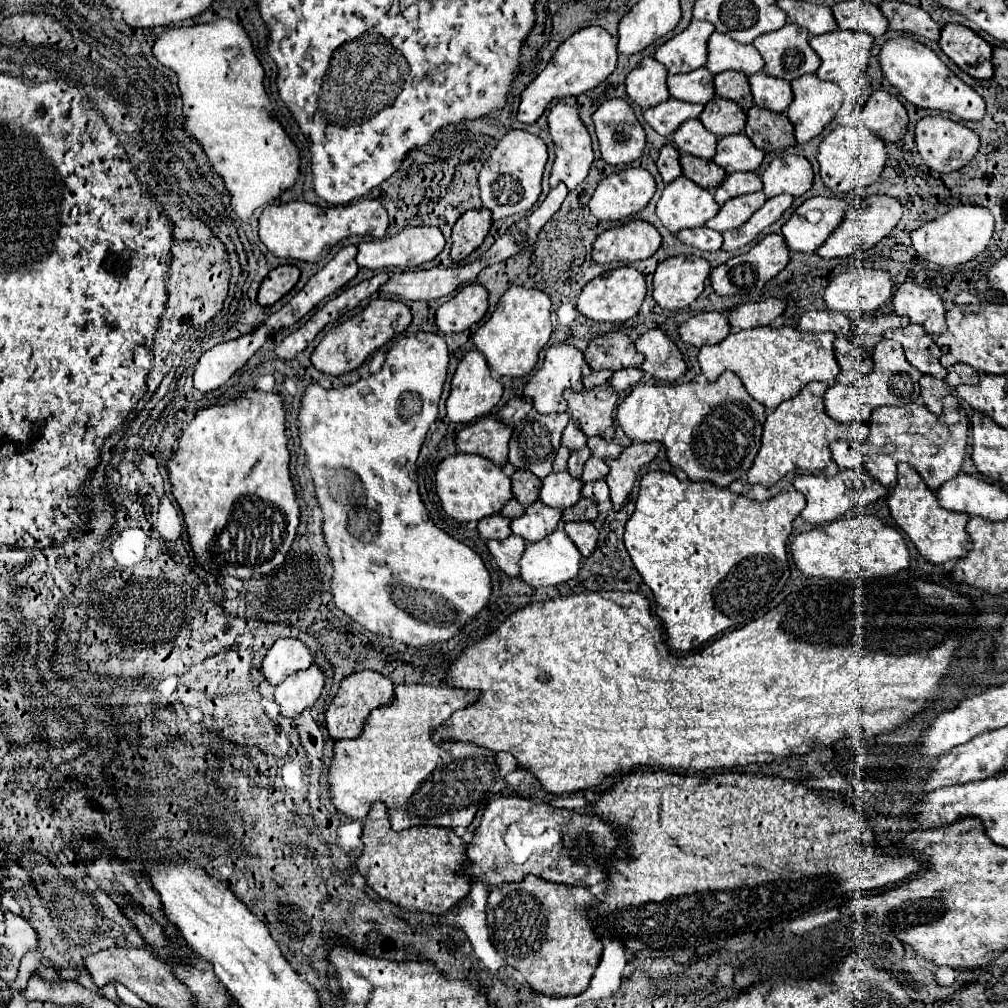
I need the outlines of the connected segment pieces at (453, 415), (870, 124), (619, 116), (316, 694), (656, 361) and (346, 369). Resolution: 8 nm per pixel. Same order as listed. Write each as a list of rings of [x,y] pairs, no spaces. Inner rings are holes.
[[[472,349],[458,363],[456,373],[452,377],[452,391],[450,391],[450,397],[446,399],[448,419],[454,423],[472,423],[472,421],[484,417],[486,413],[490,413],[496,407],[496,403],[500,401],[500,397],[502,397],[502,383],[490,373],[488,363],[482,357],[482,353]]]
[[[876,91],[856,111],[856,119],[882,141],[900,141],[906,133],[908,115],[904,105],[888,91]]]
[[[604,101],[594,113],[594,125],[600,153],[606,163],[626,167],[642,155],[646,135],[626,101]]]
[[[316,663],[310,669],[290,675],[286,681],[276,685],[274,699],[280,705],[280,713],[284,717],[296,717],[304,709],[312,707],[320,699],[324,683],[326,675]]]
[[[650,329],[636,341],[636,349],[644,353],[640,369],[662,381],[676,381],[686,373],[686,363],[676,343],[660,329]]]
[[[372,299],[370,305],[362,313],[340,323],[338,327],[330,329],[330,333],[314,349],[312,365],[318,371],[334,375],[334,377],[350,373],[350,371],[358,369],[368,359],[368,355],[378,351],[392,337],[404,333],[406,327],[410,325],[410,321],[412,321],[412,313],[404,303],[392,301],[392,299]]]

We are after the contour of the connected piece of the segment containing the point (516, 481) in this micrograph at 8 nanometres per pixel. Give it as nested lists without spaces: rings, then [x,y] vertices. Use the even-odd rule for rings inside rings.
[[[516,469],[516,473],[512,475],[512,493],[524,507],[532,505],[538,499],[540,489],[542,489],[542,481],[534,477],[534,473],[526,469]]]

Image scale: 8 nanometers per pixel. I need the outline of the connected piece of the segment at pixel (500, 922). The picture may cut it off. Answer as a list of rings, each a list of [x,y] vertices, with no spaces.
[[[534,875],[518,883],[496,885],[486,909],[490,941],[536,993],[578,995],[588,989],[602,955],[602,941],[588,919],[588,909],[594,905],[598,905],[598,899],[586,887],[550,883]]]

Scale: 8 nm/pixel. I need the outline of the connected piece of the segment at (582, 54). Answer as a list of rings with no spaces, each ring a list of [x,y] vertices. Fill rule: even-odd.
[[[584,27],[570,35],[554,53],[554,57],[548,61],[546,69],[522,91],[520,107],[518,107],[518,121],[522,123],[534,123],[550,101],[564,99],[568,95],[580,95],[596,85],[600,85],[616,67],[618,51],[616,51],[616,39],[602,27]]]

